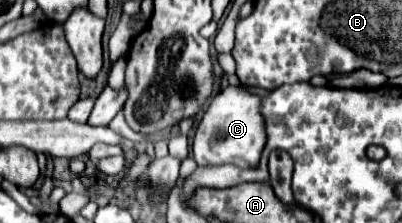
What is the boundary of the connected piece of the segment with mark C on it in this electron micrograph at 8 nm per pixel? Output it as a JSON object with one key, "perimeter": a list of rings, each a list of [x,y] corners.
{"perimeter":[[[227,87],[219,95],[215,95],[205,111],[195,139],[193,139],[193,159],[197,165],[225,165],[231,163],[241,169],[257,167],[259,155],[265,145],[265,129],[263,117],[259,115],[261,97],[251,95],[245,87]]]}

